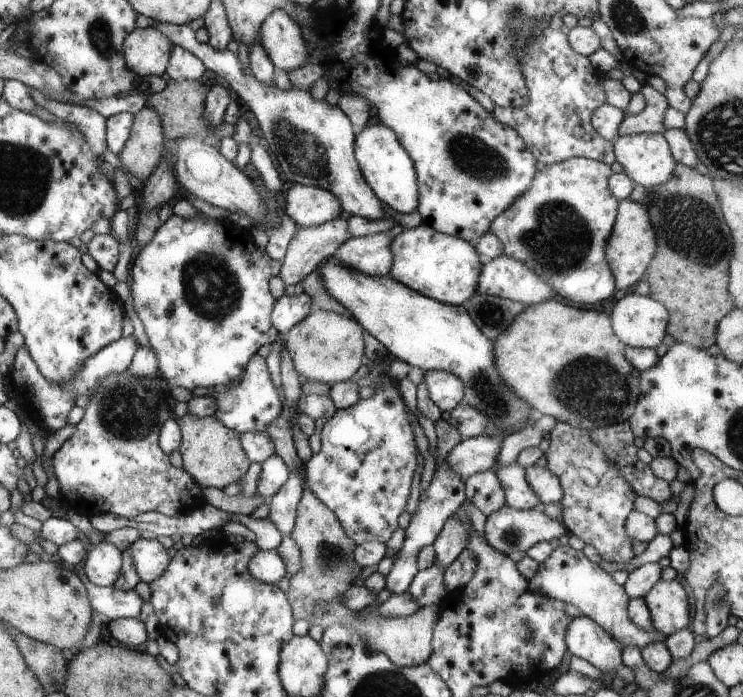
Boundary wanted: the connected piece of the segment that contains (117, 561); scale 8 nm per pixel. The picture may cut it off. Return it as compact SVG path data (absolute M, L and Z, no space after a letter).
M110 543L91 546L82 562L88 580L96 586L112 586L122 572L124 553L117 545Z

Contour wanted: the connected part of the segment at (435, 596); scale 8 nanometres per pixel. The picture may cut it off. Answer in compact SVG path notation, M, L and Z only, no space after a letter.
M434 564L430 568L419 570L414 576L408 592L418 606L439 605L444 598L449 597L444 586L444 570L446 568L442 568L440 564Z

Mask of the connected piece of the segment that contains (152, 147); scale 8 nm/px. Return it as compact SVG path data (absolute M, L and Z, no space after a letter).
M144 106L134 115L134 124L125 150L120 152L124 168L140 181L148 180L161 162L164 148L161 117L154 108Z

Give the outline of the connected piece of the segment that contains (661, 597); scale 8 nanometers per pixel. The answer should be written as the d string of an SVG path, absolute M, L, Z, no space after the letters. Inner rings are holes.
M660 579L643 597L657 630L663 635L673 635L678 630L688 628L690 604L680 580Z

